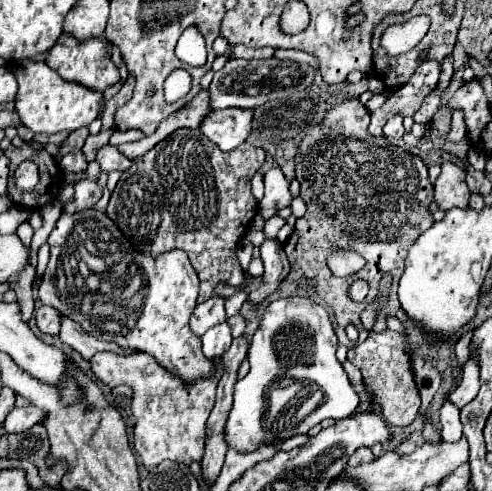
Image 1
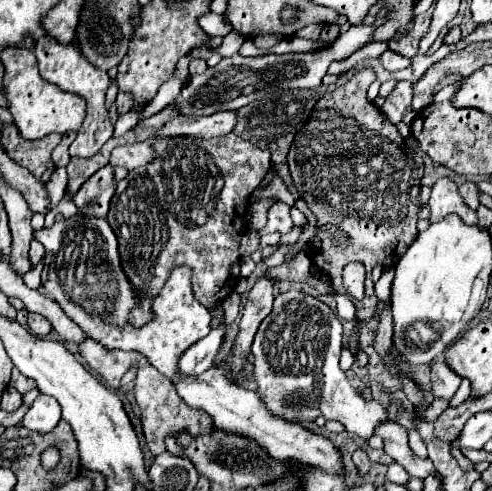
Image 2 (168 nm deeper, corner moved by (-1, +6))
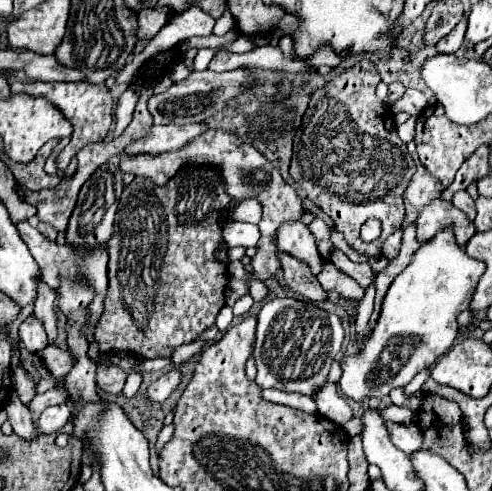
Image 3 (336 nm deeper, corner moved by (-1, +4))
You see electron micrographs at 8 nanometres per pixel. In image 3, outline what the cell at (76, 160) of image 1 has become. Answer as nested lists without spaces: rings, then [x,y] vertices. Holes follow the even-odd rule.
[[[5,70],[1,74],[7,78],[11,92],[23,92],[29,96],[45,98],[47,102],[57,106],[57,110],[61,110],[61,114],[65,114],[65,118],[73,124],[71,142],[57,156],[57,170],[65,170],[67,164],[71,162],[71,158],[83,146],[87,146],[89,142],[101,142],[103,136],[107,136],[107,132],[111,128],[111,118],[113,118],[113,96],[103,84],[91,84],[91,82],[69,82],[69,84],[67,82],[21,82],[15,76],[11,76],[11,70]]]

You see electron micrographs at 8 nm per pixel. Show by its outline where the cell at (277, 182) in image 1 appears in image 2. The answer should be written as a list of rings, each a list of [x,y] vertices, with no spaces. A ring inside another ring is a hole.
[[[275,200],[271,206],[269,206],[269,212],[267,212],[267,226],[259,231],[260,236],[270,234],[274,232],[289,232],[293,228],[293,222],[291,222],[291,216],[289,216],[289,206],[281,200]]]

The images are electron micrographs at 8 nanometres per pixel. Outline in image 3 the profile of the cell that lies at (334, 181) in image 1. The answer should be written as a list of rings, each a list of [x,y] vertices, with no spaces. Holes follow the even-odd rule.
[[[361,60],[353,68],[345,70],[331,82],[327,82],[323,88],[317,88],[311,94],[309,106],[303,114],[301,126],[293,140],[293,160],[289,174],[293,180],[305,190],[305,194],[327,214],[333,218],[335,228],[343,232],[345,240],[357,250],[371,256],[381,254],[381,244],[397,230],[401,228],[401,222],[405,218],[405,206],[403,206],[403,192],[415,174],[415,162],[411,154],[407,152],[405,142],[397,136],[393,112],[387,104],[383,104],[375,96],[375,88],[381,82],[377,70],[371,62]],[[369,218],[379,218],[383,222],[383,232],[379,240],[367,244],[359,238],[359,230]]]

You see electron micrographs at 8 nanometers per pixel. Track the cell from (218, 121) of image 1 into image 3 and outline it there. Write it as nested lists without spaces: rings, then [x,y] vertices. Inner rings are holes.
[[[187,124],[187,126],[153,126],[149,134],[145,134],[141,140],[133,142],[131,146],[125,148],[127,156],[137,156],[137,154],[163,154],[171,150],[183,148],[187,142],[191,142],[195,136],[205,132],[205,124]]]

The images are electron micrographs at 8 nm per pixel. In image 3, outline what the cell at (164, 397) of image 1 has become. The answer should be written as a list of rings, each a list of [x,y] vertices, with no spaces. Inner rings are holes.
[[[49,344],[45,346],[41,352],[39,352],[39,358],[41,362],[45,362],[45,368],[53,374],[53,376],[65,376],[71,368],[73,368],[73,356],[69,354],[69,350],[61,350],[59,346],[55,344]]]

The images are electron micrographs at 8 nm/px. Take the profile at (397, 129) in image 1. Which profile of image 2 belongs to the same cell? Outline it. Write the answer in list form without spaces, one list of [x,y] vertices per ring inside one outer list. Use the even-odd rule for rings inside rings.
[[[399,80],[393,92],[385,98],[385,104],[381,106],[381,110],[393,124],[399,124],[403,116],[411,112],[411,82]]]

